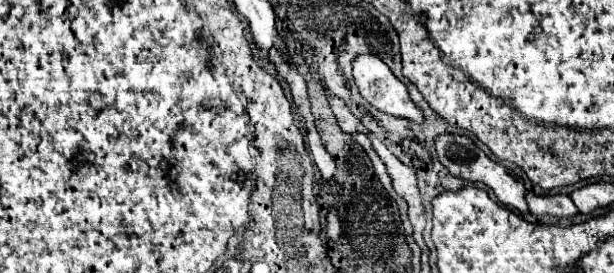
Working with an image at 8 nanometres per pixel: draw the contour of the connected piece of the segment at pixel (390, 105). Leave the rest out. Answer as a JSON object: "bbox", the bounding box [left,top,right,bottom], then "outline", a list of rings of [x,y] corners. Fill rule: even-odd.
{"bbox":[352,55,426,125],"outline":[[[360,55],[352,61],[352,67],[358,91],[372,107],[402,119],[410,119],[416,125],[426,121],[424,111],[410,99],[406,85],[398,81],[388,65],[376,55]]]}

